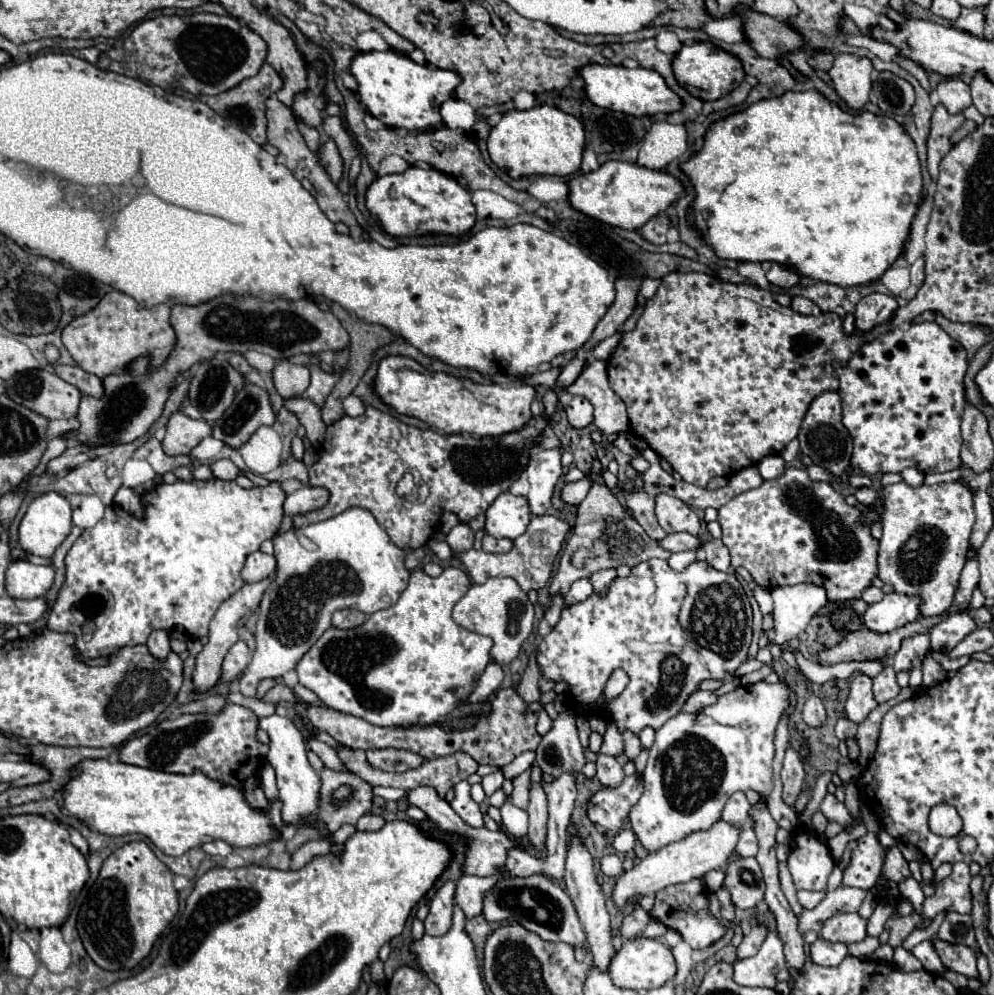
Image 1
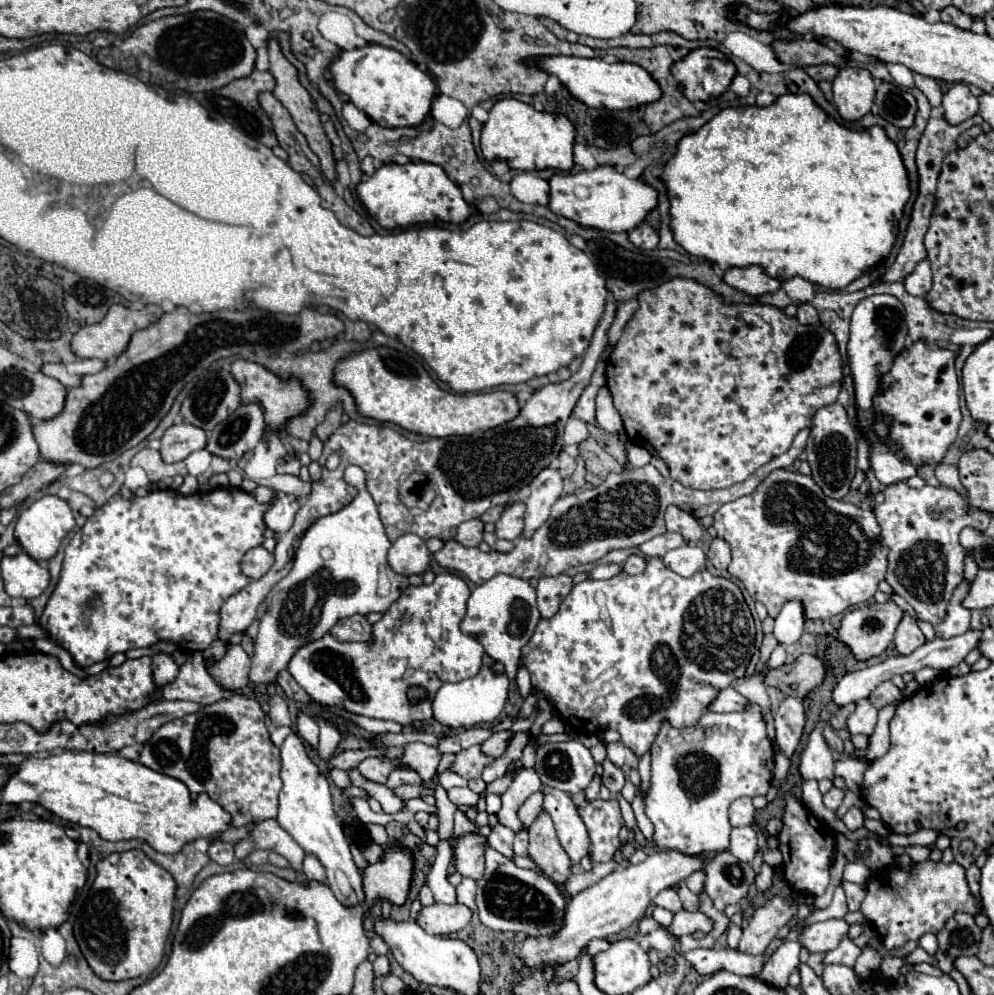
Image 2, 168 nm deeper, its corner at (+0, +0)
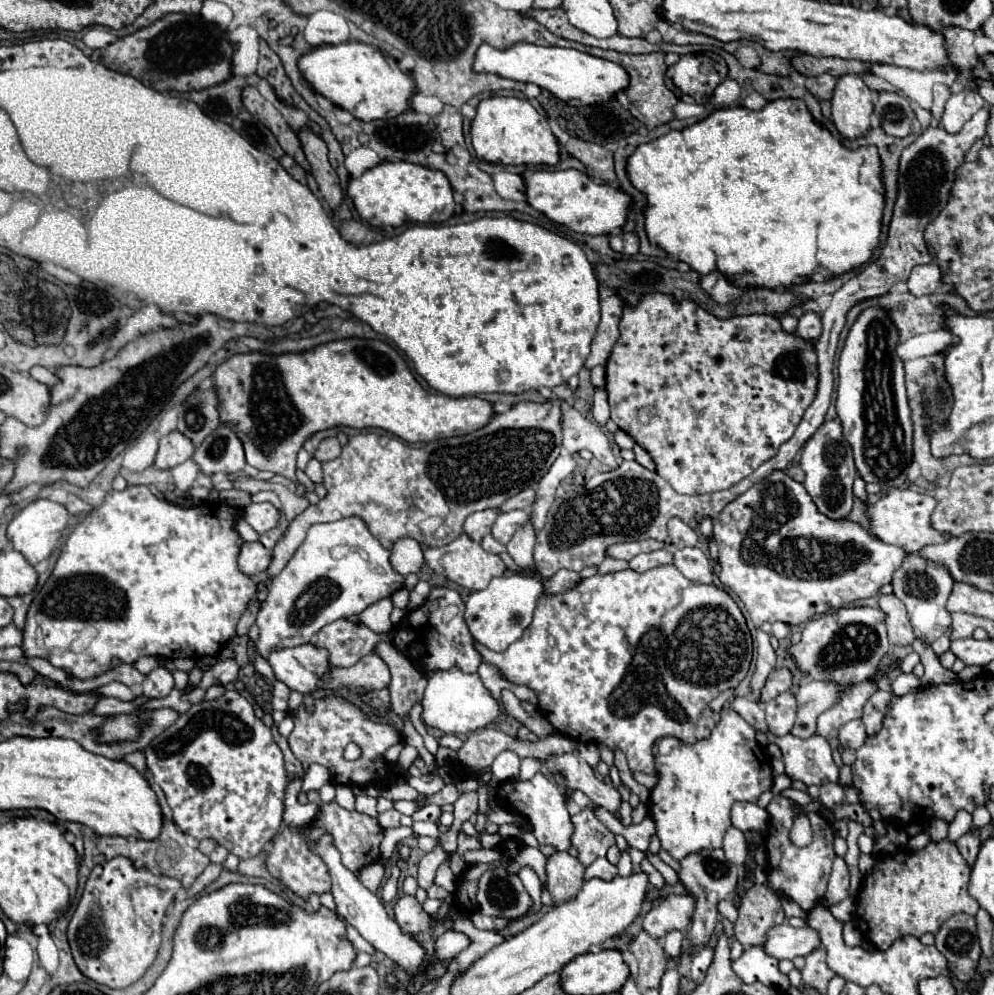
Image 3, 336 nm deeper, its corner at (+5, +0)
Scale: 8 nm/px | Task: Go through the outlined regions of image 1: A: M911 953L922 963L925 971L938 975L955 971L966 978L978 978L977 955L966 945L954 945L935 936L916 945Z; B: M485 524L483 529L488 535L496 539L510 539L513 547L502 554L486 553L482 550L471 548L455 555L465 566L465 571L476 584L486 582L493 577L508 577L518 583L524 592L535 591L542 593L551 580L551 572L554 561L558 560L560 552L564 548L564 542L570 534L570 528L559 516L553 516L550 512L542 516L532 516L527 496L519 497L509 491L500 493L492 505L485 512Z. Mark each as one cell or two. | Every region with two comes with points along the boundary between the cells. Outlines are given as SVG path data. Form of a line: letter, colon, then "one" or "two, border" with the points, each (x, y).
A: two, border (930, 940), (937, 956), (949, 970)
B: two, border (532, 516), (525, 530), (512, 541)

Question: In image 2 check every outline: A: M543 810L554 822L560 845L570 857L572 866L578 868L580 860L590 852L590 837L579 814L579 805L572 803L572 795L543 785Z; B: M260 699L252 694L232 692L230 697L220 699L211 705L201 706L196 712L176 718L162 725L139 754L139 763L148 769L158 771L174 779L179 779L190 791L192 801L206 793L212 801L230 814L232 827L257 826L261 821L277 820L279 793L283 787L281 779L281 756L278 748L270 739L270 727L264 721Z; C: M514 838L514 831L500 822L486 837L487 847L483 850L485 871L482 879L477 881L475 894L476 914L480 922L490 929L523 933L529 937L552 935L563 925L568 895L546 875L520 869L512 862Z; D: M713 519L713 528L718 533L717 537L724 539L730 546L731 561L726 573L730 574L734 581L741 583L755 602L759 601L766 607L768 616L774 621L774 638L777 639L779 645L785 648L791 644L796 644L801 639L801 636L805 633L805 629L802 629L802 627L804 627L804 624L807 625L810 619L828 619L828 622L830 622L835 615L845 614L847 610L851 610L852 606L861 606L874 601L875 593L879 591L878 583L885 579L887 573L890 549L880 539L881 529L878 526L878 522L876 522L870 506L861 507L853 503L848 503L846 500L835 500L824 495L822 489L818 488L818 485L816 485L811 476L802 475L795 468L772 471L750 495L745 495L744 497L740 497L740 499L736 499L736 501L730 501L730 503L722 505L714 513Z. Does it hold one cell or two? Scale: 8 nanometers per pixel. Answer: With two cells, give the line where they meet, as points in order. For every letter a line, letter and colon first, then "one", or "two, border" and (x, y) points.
A: one
B: one
C: two, border (487, 846), (491, 846), (511, 858)
D: two, border (773, 620), (789, 600), (796, 600), (801, 605), (804, 618), (807, 621)

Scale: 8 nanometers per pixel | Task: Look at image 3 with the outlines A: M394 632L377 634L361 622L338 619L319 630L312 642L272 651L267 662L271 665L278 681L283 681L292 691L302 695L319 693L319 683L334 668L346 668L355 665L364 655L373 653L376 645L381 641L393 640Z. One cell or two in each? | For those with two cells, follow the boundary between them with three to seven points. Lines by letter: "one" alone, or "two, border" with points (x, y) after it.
A: two, border (312, 641), (328, 650), (330, 664), (333, 668)

